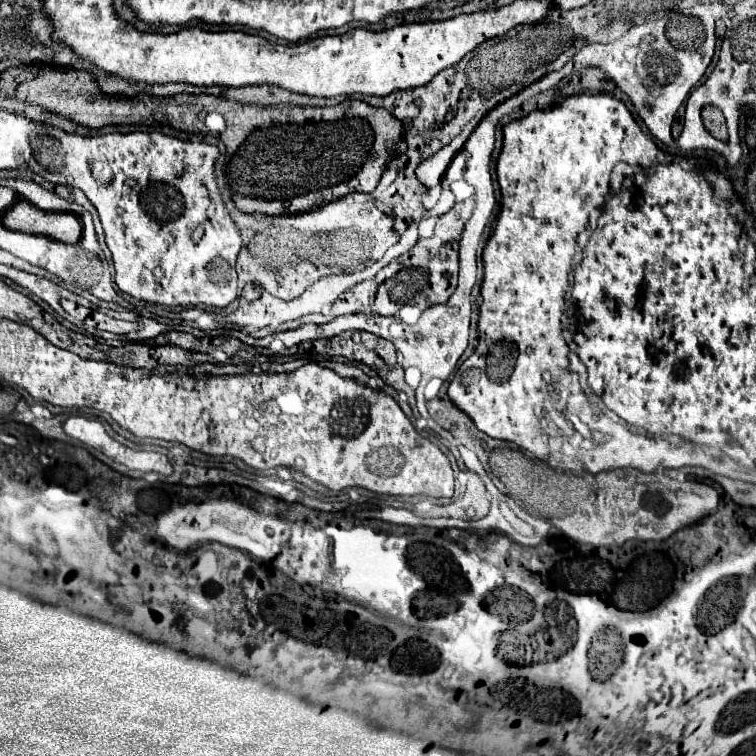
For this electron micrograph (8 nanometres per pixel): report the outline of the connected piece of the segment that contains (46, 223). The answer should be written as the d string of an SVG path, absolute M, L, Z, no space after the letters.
M17 200L2 217L6 228L28 234L42 235L64 244L76 244L82 224L68 212L44 212L26 200Z

